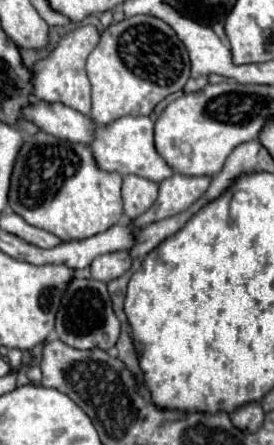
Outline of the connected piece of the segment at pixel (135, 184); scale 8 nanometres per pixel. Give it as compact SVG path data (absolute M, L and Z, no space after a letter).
M125 176L123 178L123 202L125 202L125 216L129 220L135 220L151 204L155 204L157 196L157 184L139 176Z

